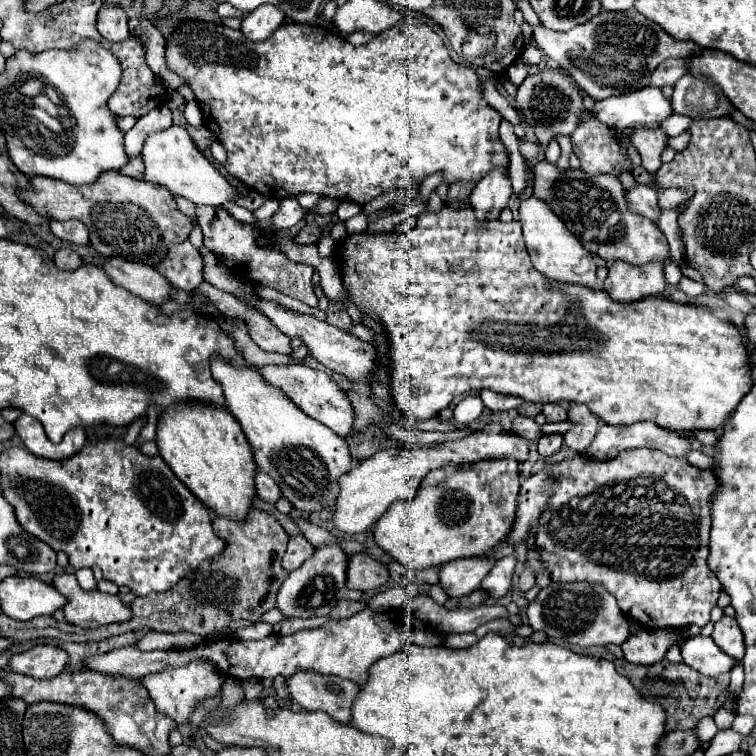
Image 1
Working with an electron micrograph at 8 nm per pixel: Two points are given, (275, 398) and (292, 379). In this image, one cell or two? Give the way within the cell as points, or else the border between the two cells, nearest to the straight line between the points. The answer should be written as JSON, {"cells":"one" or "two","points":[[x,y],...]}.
{"cells":"two","points":[[257,368],[260,374],[268,381],[268,384],[281,388],[304,414],[321,422],[330,430],[336,432],[336,434],[345,437]]}

